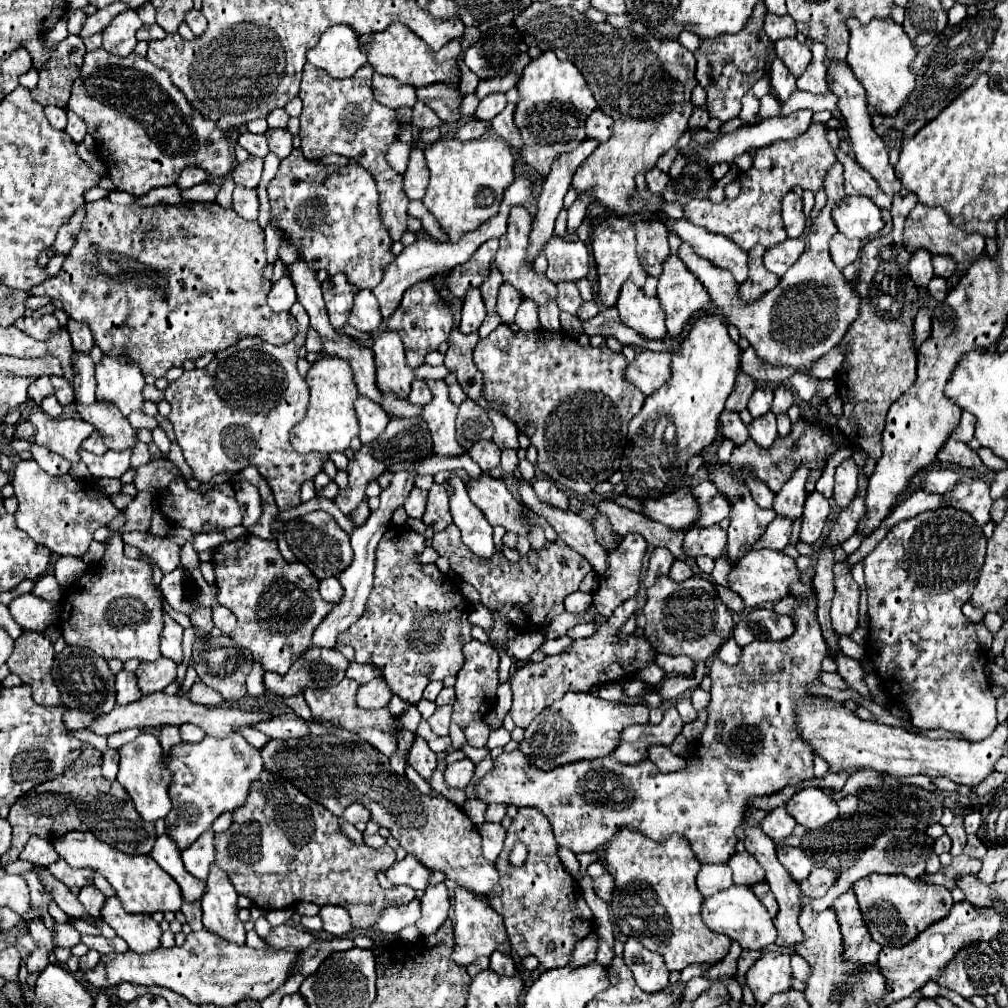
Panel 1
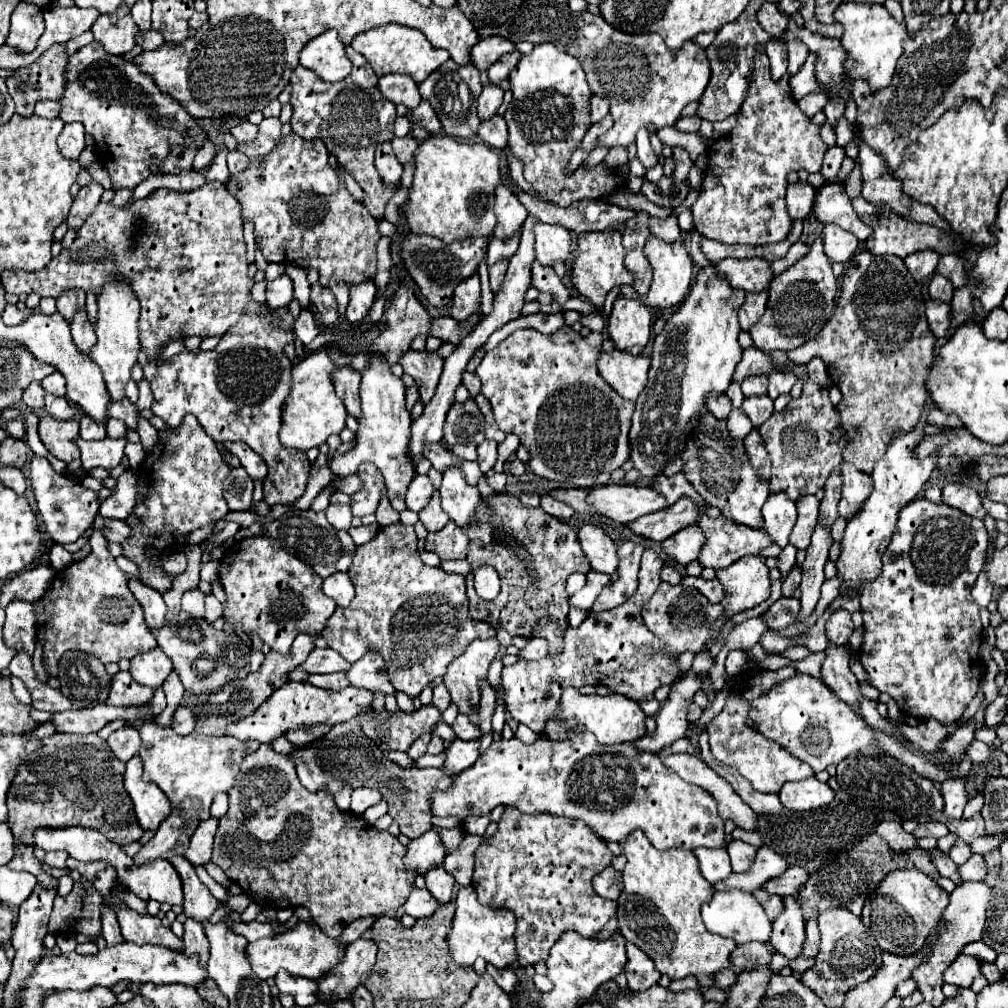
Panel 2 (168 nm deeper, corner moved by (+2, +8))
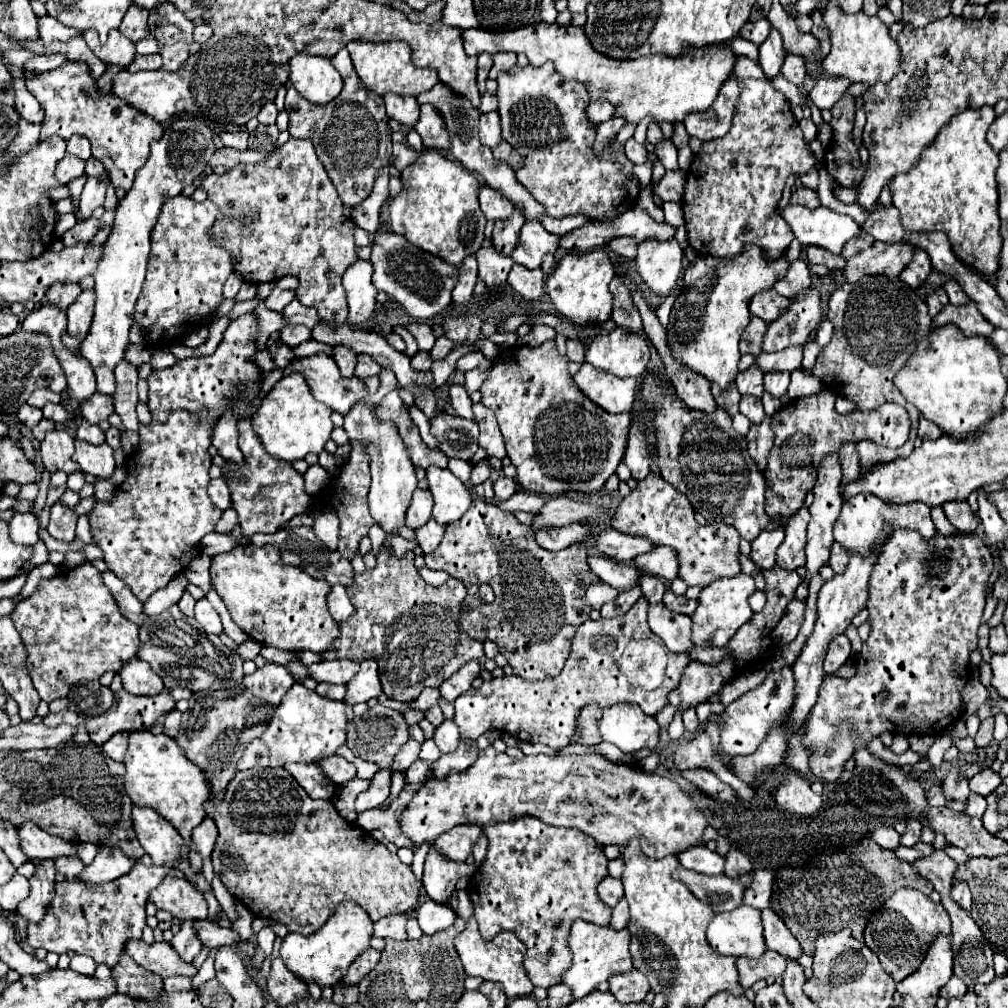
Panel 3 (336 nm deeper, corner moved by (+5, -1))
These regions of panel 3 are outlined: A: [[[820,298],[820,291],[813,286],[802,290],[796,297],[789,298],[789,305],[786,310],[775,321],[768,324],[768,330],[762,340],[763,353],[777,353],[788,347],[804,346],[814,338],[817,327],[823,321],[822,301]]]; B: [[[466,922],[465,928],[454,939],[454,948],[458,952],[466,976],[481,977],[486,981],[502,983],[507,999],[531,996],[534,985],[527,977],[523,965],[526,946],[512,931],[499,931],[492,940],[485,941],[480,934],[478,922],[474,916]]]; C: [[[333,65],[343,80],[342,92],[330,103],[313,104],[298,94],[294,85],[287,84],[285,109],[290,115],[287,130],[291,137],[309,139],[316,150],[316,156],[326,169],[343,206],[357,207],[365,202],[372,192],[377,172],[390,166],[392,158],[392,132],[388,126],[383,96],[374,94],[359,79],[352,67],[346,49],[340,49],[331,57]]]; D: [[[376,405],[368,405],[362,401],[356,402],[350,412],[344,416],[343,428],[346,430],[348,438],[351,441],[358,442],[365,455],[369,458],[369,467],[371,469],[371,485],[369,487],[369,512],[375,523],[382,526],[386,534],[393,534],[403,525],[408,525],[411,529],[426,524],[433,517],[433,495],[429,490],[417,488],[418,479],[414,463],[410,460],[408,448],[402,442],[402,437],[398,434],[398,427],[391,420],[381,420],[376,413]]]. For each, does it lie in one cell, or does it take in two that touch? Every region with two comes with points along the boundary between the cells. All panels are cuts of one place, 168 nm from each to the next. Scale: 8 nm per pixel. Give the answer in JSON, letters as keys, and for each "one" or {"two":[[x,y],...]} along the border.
{"A":"one","B":"one","C":"one","D":{"two":[[416,487],[405,510],[405,523]]}}

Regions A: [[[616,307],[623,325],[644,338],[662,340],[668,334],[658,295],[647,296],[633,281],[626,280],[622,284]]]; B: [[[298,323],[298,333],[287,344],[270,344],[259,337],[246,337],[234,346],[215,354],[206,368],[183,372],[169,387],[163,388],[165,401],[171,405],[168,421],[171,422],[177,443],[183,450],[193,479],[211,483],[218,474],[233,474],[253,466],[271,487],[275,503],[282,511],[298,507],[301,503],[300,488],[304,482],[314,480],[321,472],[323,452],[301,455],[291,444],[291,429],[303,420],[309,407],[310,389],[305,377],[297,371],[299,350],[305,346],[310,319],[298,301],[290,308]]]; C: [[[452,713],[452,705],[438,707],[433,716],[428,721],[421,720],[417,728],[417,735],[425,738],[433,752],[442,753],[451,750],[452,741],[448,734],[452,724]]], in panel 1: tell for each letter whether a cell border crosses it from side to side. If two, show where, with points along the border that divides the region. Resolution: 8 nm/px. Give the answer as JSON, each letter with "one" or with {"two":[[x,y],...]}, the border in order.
{"A":"one","B":"one","C":{"two":[[428,721],[429,727],[436,733],[447,735]]}}

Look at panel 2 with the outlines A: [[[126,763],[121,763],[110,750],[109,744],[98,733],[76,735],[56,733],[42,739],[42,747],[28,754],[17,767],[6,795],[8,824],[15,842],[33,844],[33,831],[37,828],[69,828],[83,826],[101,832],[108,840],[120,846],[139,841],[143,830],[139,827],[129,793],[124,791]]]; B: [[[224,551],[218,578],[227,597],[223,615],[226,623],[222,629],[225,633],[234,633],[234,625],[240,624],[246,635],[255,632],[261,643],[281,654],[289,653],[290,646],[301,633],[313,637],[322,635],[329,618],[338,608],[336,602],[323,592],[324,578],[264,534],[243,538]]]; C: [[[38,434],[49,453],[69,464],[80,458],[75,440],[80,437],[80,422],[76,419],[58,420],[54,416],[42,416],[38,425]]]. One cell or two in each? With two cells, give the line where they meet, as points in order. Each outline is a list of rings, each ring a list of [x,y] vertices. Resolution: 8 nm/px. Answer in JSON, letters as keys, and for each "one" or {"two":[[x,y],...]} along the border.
{"A":"one","B":"one","C":"one"}

